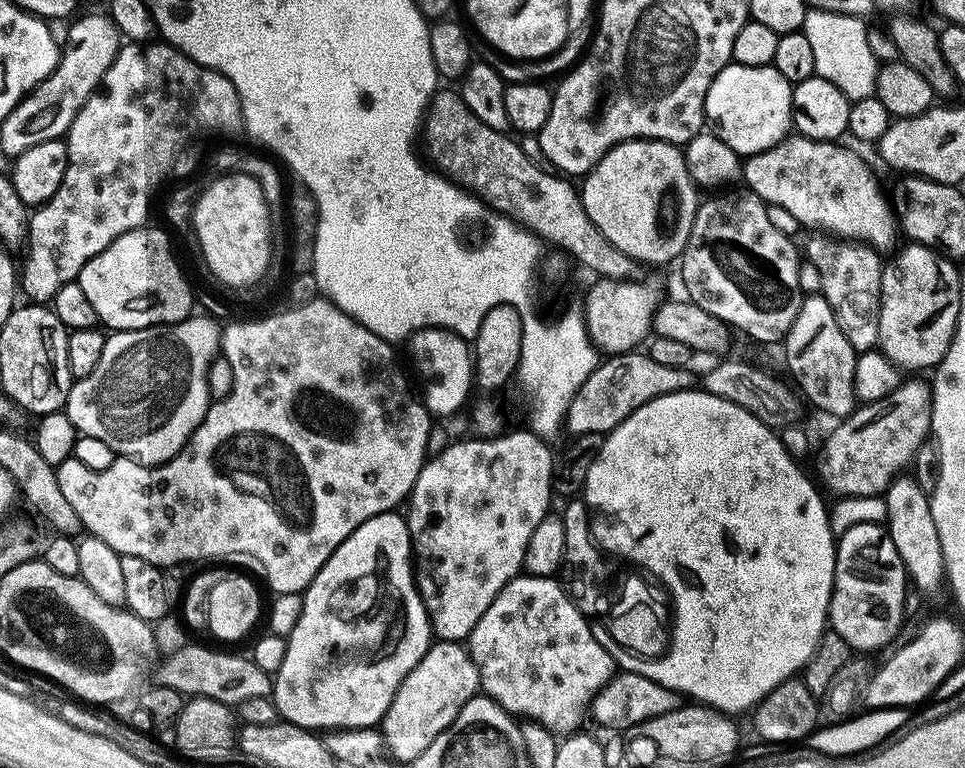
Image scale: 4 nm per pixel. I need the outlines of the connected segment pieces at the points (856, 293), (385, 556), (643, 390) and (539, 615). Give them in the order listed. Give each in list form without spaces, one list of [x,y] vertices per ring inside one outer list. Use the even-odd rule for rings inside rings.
[[[827,234],[813,235],[808,244],[806,258],[818,266],[822,274],[822,294],[846,334],[846,342],[858,354],[873,351],[879,345],[878,318],[880,317],[880,295],[882,294],[882,274],[884,264],[881,253],[866,244],[842,240]]]
[[[393,510],[383,512],[366,522],[362,522],[362,526],[358,526],[358,530],[354,530],[354,534],[350,534],[350,538],[346,538],[346,542],[342,542],[342,546],[338,546],[338,550],[334,550],[334,554],[330,554],[330,558],[322,566],[322,570],[318,570],[318,574],[310,582],[310,586],[304,589],[302,595],[304,601],[302,602],[300,617],[294,626],[294,630],[286,638],[288,641],[286,658],[282,658],[282,666],[274,674],[270,699],[276,706],[279,719],[309,730],[321,730],[320,728],[324,728],[323,730],[376,728],[383,720],[390,702],[394,702],[394,694],[398,690],[398,686],[402,686],[406,674],[410,674],[410,670],[414,670],[414,666],[418,666],[418,662],[422,662],[422,658],[434,643],[432,623],[428,620],[428,611],[424,608],[420,592],[416,589],[412,539],[408,533],[407,519],[399,511]]]
[[[644,350],[609,355],[597,363],[595,370],[590,374],[590,378],[586,378],[586,382],[582,382],[582,386],[576,391],[574,398],[568,401],[566,424],[568,423],[568,428],[572,434],[581,432],[607,434],[612,432],[627,416],[634,414],[634,410],[646,406],[646,402],[650,402],[654,398],[662,398],[666,394],[689,391],[693,387],[692,371],[691,367],[661,366],[660,363],[654,362],[654,358],[650,358],[647,351]]]
[[[521,574],[490,602],[490,610],[478,618],[478,626],[468,635],[466,647],[480,675],[483,695],[513,718],[532,720],[554,734],[572,734],[584,719],[589,719],[593,700],[611,682],[618,668],[592,630],[589,617],[576,609],[555,579]]]

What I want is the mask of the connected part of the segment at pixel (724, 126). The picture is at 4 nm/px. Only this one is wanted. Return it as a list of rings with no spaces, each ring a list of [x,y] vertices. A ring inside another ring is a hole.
[[[730,63],[710,82],[710,90],[706,94],[706,110],[704,119],[718,139],[736,152],[741,158],[747,158],[765,152],[782,142],[793,131],[792,123],[792,90],[793,84],[778,70],[771,66],[742,66]]]

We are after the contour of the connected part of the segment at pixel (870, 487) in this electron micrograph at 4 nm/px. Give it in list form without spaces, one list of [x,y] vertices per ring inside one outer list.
[[[905,379],[885,400],[860,404],[849,416],[843,417],[840,424],[824,440],[820,448],[820,461],[816,472],[820,475],[819,483],[825,489],[837,492],[837,497],[845,496],[880,496],[887,492],[888,485],[901,475],[904,467],[911,465],[916,452],[929,439],[932,430],[932,390],[920,380]]]

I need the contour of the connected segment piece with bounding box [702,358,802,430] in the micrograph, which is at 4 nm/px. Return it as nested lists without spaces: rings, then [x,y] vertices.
[[[724,358],[716,364],[704,376],[703,391],[712,396],[722,398],[726,402],[734,402],[742,406],[754,418],[758,418],[773,430],[783,430],[795,425],[800,416],[800,404],[802,400],[791,387],[787,388],[780,380],[775,380],[768,372],[763,372],[760,368],[755,368],[752,364],[747,364],[744,360],[732,360]]]

